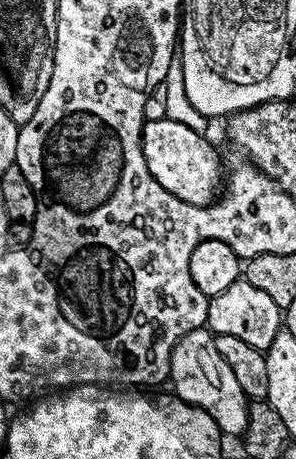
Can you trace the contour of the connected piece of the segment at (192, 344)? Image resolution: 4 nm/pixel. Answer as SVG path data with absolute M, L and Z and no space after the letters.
M200 327L177 342L169 355L168 382L173 383L172 394L185 403L203 409L211 417L211 421L215 421L222 436L244 436L249 420L250 400L245 398L243 389L239 389L239 380L235 373L231 373L227 361L223 361L219 349L215 349L215 336L212 331Z

